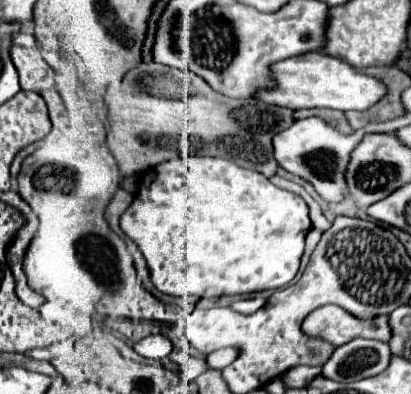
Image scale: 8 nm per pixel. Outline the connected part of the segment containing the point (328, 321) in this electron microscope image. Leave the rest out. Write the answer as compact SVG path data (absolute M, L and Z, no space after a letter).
M323 305L311 311L303 319L301 329L307 337L319 337L335 347L349 343L355 337L387 341L391 335L387 315L379 315L375 319L363 321L337 305Z

